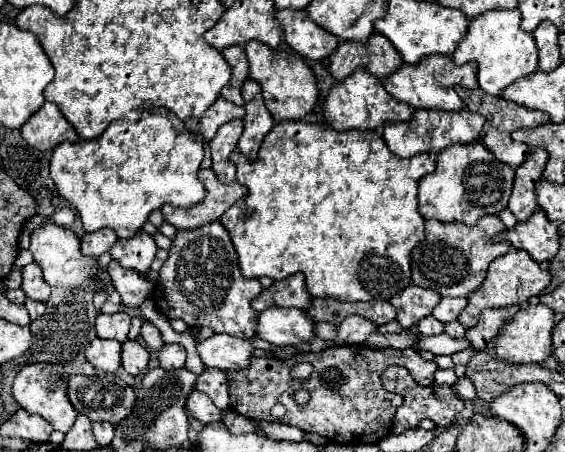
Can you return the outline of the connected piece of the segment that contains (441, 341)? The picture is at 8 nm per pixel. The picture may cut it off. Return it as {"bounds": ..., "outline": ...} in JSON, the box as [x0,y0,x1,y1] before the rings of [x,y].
{"bounds":[413,334,469,356],"outline":[[[417,334],[415,346],[413,346],[413,350],[417,350],[417,352],[429,350],[429,352],[433,352],[435,356],[437,356],[437,354],[447,354],[447,356],[451,356],[453,352],[463,350],[463,348],[469,348],[469,344],[467,344],[465,338],[455,340],[455,338],[447,336],[447,334],[439,334],[439,336],[423,336],[423,334]]]}

